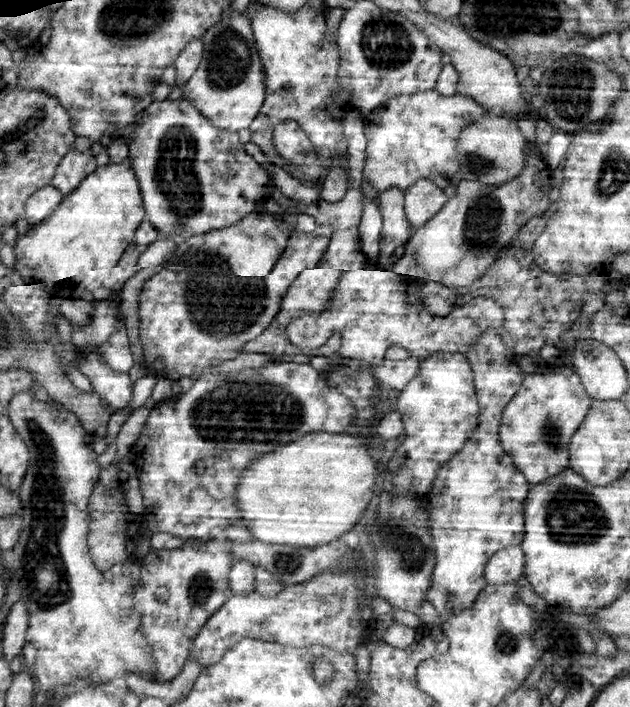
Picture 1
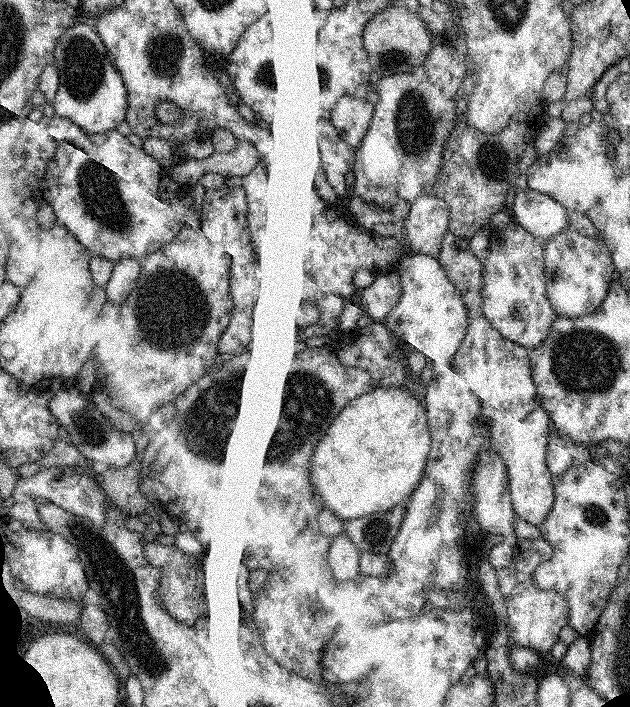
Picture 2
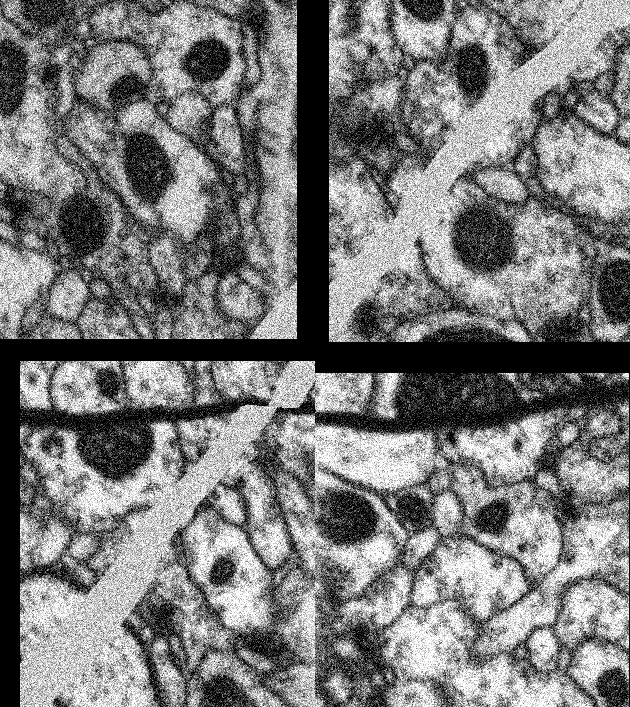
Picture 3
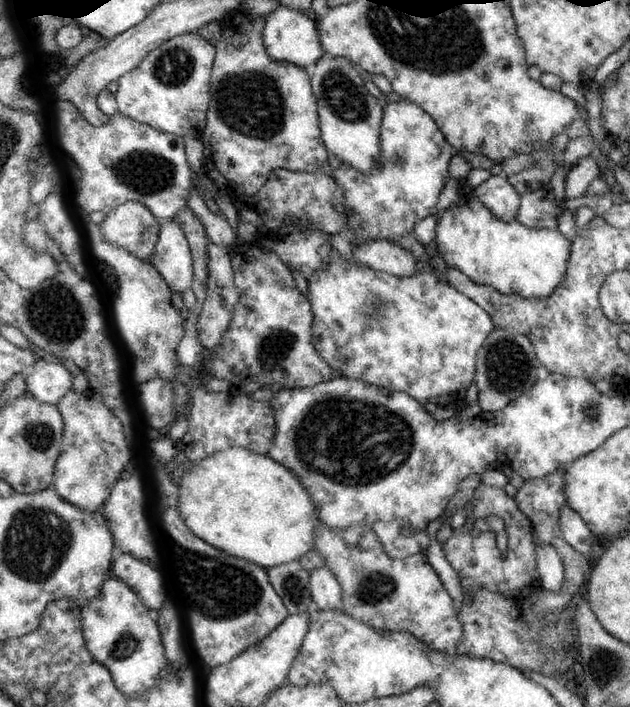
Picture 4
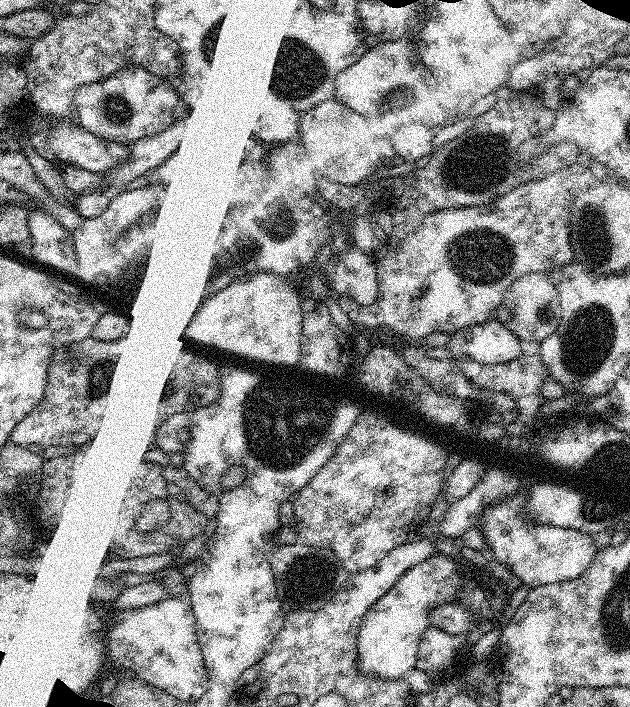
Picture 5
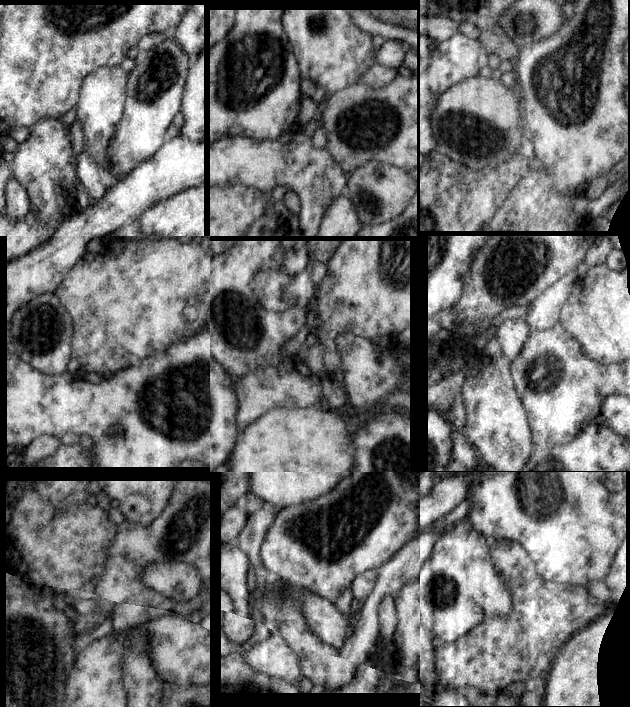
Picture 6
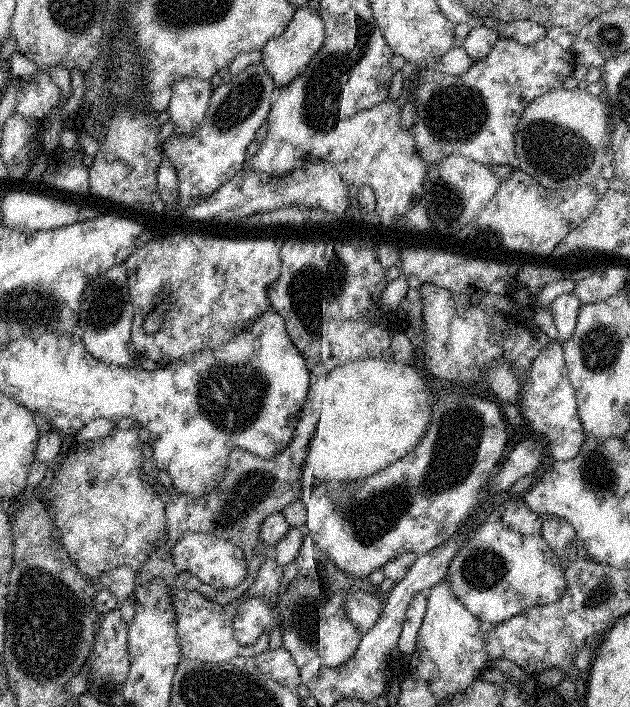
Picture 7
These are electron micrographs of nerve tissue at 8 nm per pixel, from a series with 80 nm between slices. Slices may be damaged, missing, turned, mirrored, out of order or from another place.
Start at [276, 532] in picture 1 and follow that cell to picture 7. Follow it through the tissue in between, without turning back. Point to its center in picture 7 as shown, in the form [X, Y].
[363, 418]

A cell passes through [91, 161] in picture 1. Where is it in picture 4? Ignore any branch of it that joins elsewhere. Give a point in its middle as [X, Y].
[497, 196]

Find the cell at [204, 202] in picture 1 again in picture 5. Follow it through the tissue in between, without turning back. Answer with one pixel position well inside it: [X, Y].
[537, 553]

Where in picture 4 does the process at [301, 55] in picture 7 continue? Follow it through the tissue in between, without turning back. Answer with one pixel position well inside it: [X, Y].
[289, 37]

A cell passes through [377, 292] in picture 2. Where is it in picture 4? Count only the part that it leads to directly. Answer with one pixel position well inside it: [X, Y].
[152, 401]

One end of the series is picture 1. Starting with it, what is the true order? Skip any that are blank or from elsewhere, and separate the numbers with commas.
1, 2, 3, 4, 5, 6, 7

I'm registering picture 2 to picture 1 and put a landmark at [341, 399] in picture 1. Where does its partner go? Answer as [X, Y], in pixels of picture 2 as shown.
[359, 363]

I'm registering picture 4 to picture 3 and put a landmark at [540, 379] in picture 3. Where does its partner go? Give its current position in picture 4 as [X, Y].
[439, 411]

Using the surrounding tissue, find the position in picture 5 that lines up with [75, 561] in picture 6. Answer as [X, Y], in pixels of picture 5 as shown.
[64, 468]

